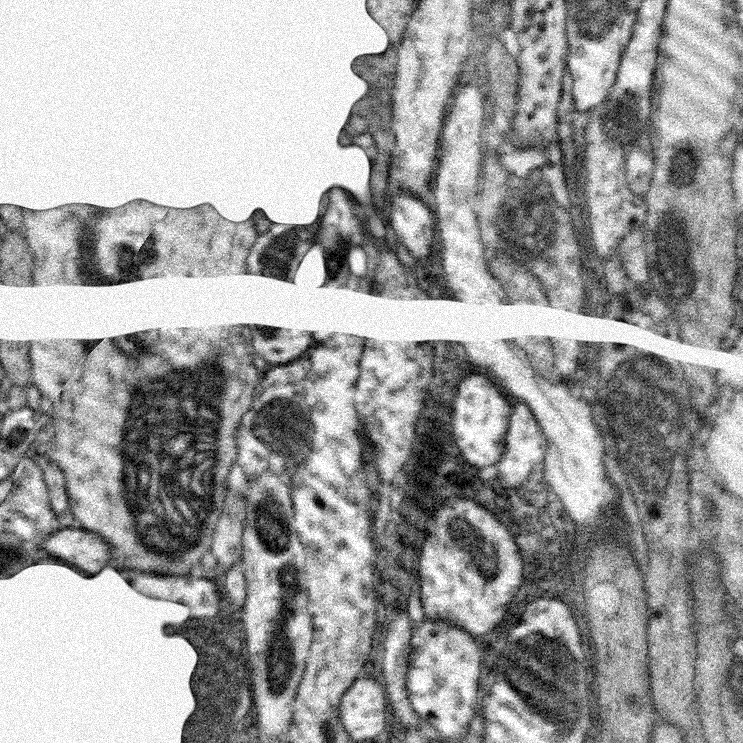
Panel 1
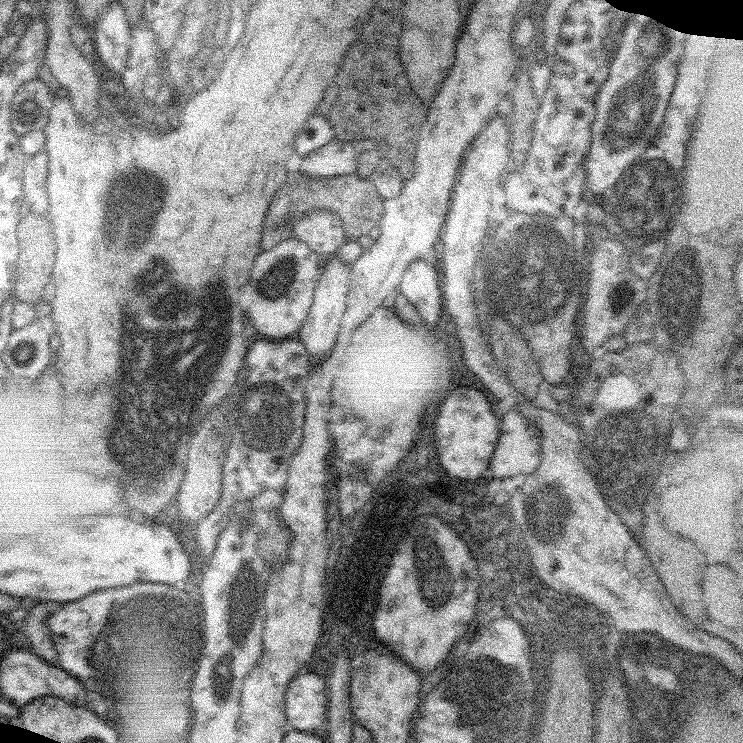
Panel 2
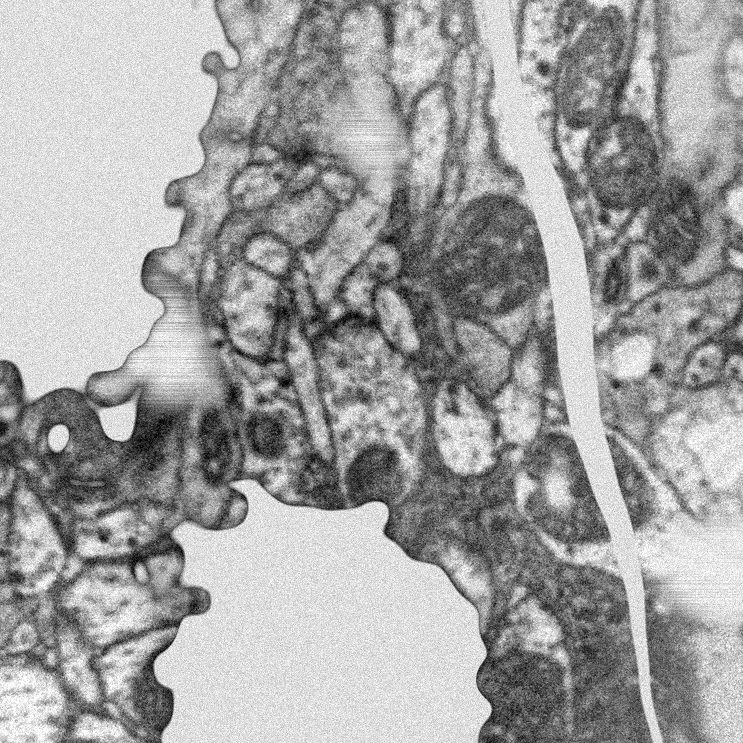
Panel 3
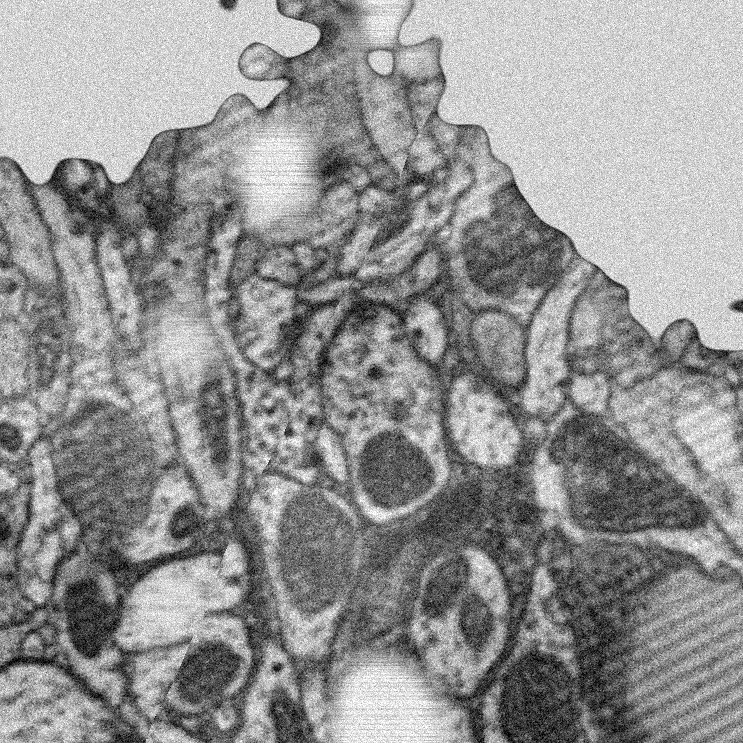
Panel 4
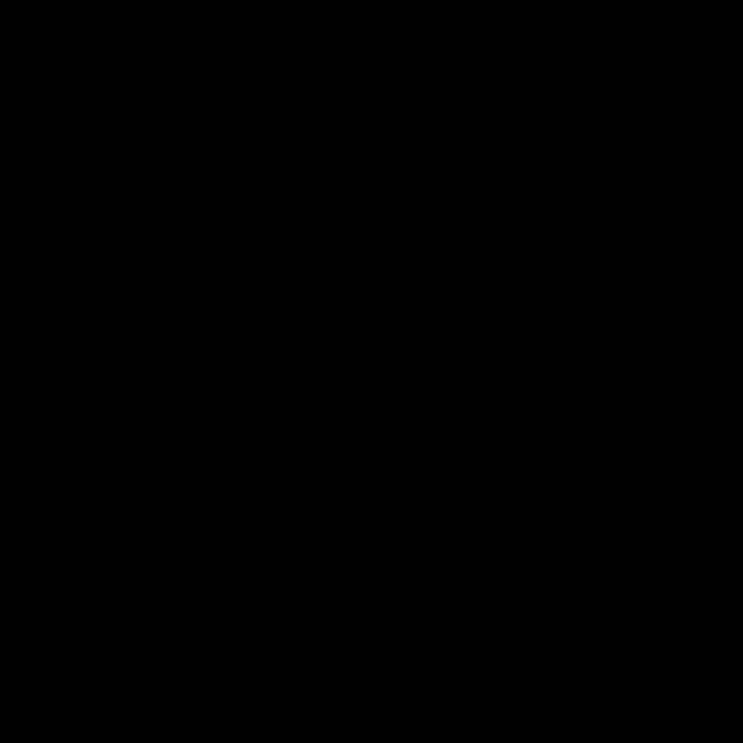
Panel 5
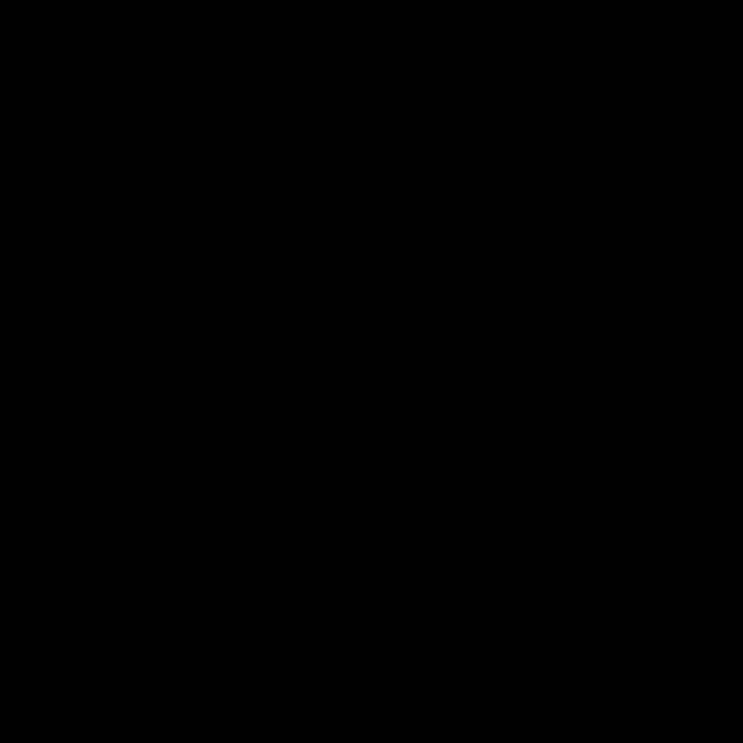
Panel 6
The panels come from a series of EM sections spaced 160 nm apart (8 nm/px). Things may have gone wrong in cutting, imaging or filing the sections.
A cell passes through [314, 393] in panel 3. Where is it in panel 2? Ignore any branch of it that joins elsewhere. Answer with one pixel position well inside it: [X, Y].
[318, 333]

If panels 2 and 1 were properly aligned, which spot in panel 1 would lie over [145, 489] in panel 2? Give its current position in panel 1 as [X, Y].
[172, 527]

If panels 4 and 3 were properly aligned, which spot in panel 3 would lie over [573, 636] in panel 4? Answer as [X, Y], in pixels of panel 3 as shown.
[557, 651]

